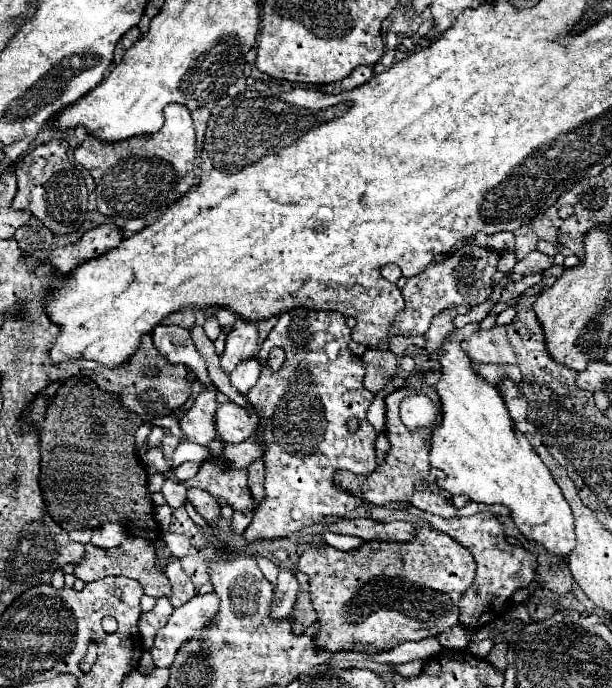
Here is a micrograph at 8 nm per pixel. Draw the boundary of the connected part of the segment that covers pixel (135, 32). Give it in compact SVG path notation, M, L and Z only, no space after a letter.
M131 27L121 39L119 39L119 43L117 43L117 49L115 49L115 63L119 63L121 61L121 57L123 57L123 53L137 41L141 37L141 31L137 29L137 27Z

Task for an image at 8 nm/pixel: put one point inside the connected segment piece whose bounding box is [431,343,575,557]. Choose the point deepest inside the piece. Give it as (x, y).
(486, 459)

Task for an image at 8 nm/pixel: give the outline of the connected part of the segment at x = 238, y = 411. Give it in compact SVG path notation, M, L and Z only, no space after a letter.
M233 401L219 405L219 437L227 443L241 443L257 431L257 411L251 407L241 407Z

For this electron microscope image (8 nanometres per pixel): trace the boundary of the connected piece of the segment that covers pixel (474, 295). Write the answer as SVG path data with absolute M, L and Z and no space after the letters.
M467 241L455 251L447 253L443 261L433 261L423 273L409 277L407 285L403 287L405 311L399 315L399 321L395 321L397 335L423 335L429 329L431 319L443 309L457 305L475 307L487 303L493 295L493 277L499 273L499 257L499 251L481 247L475 241Z

